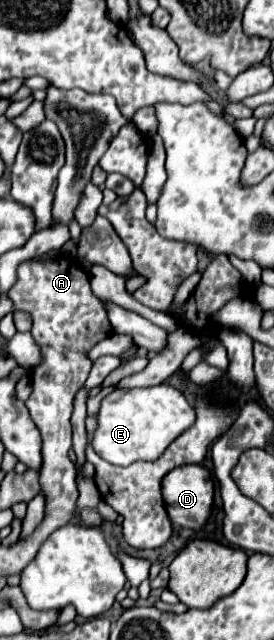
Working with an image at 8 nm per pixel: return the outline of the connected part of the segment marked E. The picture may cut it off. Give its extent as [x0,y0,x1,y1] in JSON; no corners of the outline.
[94,384,194,466]

